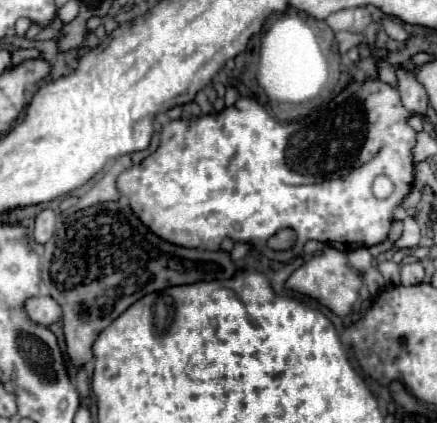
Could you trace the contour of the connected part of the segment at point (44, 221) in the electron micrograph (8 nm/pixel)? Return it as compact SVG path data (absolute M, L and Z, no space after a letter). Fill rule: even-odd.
M49 208L41 210L37 214L35 226L33 226L33 238L35 238L37 244L45 244L53 236L53 232L55 232L55 220L57 220L57 216Z

